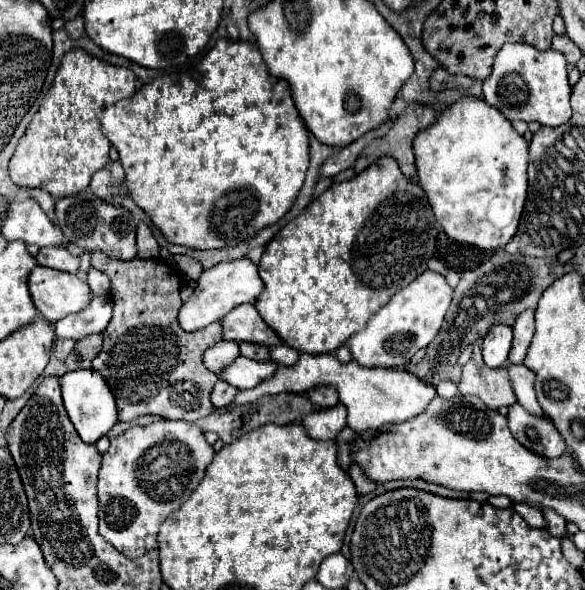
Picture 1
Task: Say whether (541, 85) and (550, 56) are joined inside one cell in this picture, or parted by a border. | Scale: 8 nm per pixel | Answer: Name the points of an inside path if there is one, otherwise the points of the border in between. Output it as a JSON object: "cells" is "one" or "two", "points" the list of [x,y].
{"cells":"one","points":[[546,86]]}

